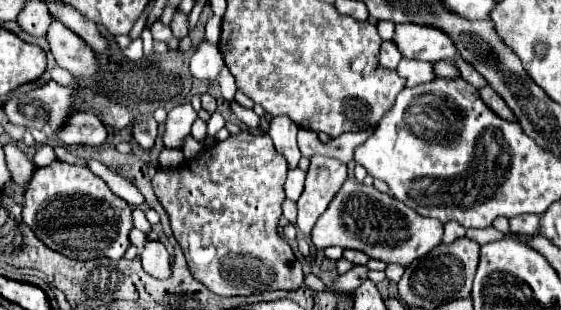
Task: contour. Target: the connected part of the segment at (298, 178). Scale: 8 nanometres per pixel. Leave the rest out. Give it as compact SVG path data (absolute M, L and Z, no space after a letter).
M300 168L288 172L288 180L286 180L286 198L288 200L296 202L300 198L300 194L304 190L304 176L306 174Z

